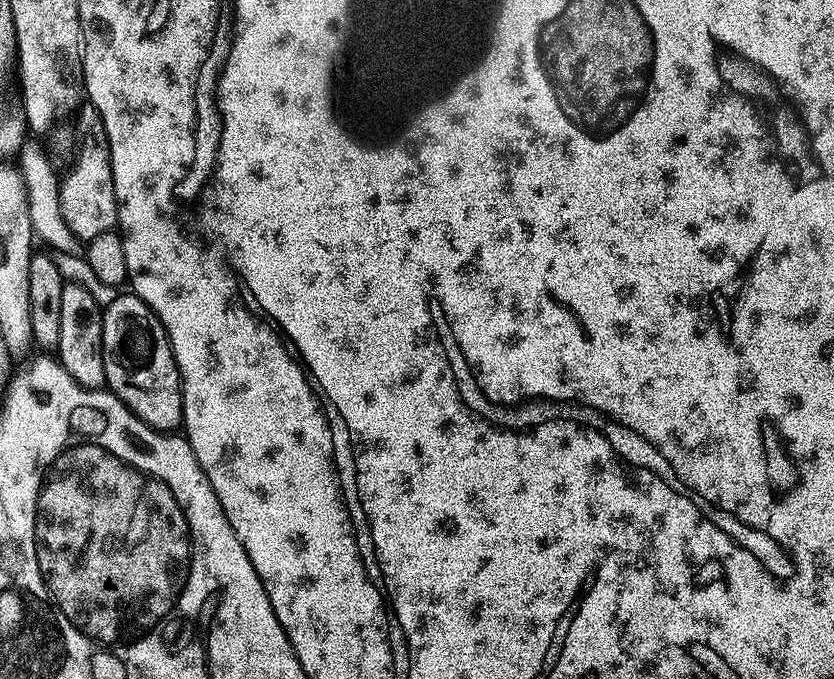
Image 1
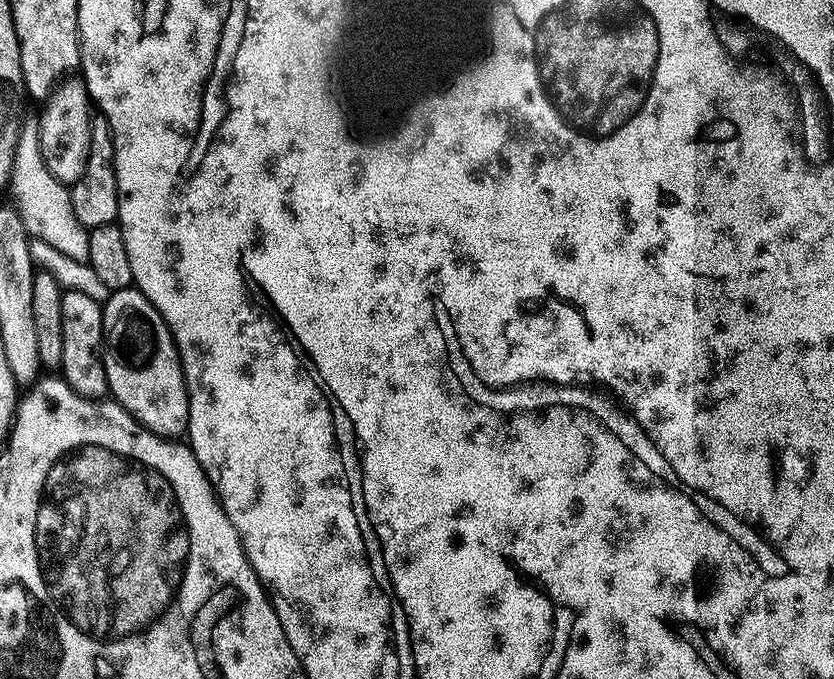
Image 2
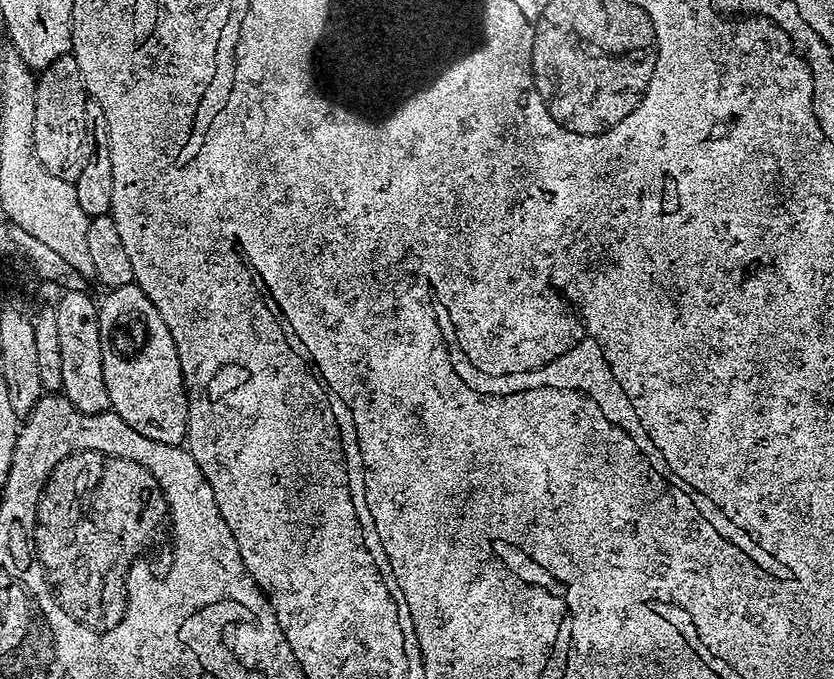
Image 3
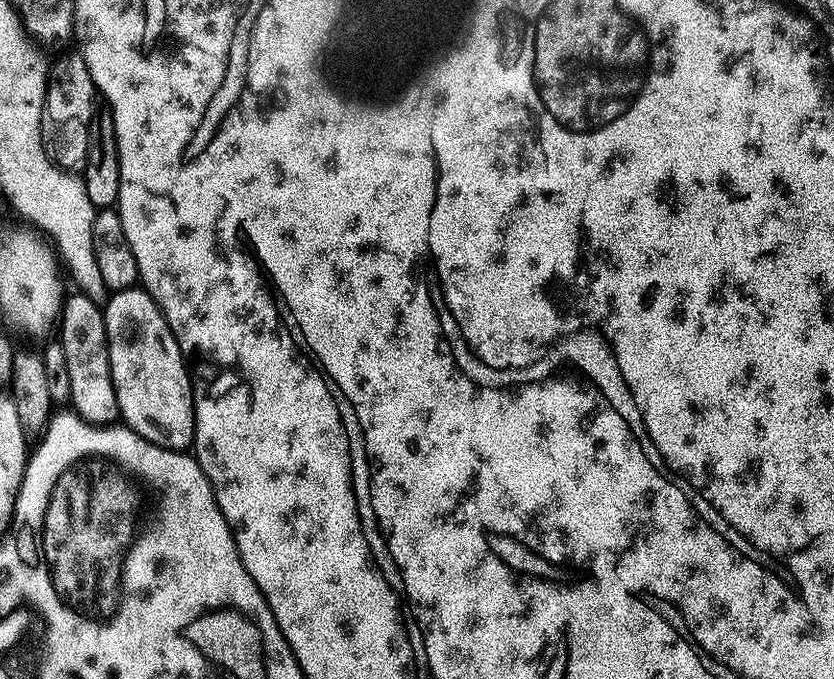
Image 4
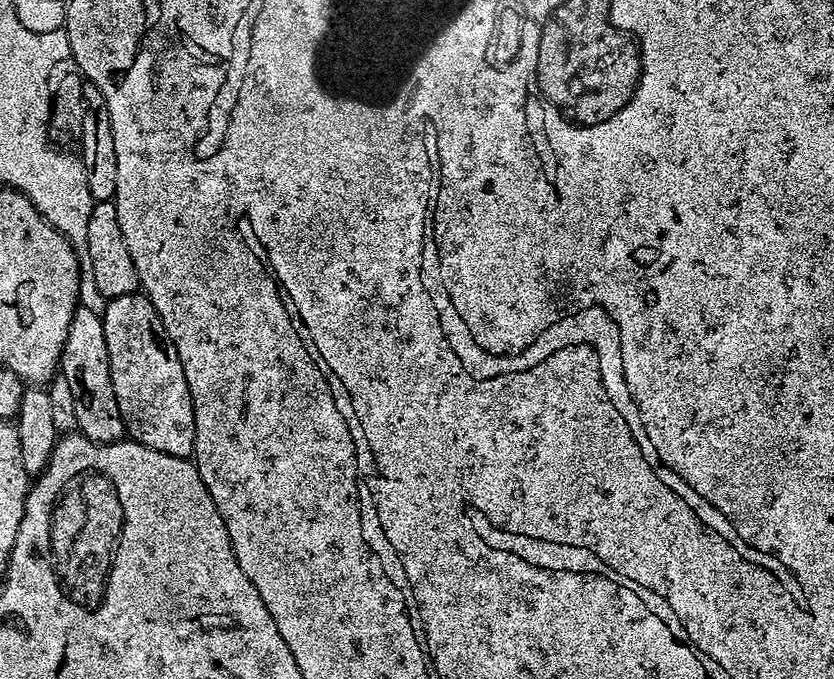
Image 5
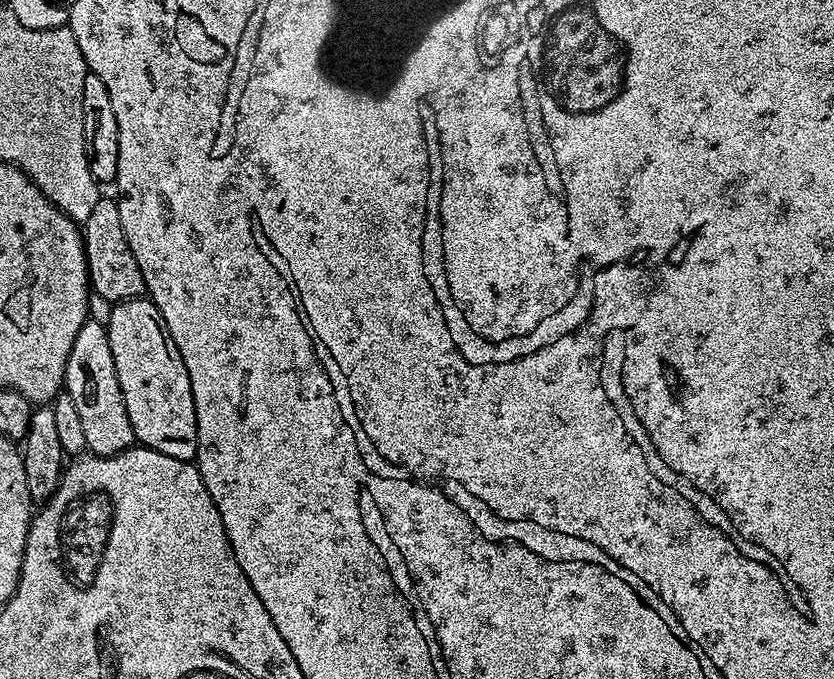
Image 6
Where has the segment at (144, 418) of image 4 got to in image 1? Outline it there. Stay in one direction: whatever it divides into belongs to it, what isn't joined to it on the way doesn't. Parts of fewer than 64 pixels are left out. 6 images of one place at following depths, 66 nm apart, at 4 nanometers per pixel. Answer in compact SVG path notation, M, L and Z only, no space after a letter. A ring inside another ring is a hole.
M117 294L103 309L102 346L107 387L144 424L172 434L184 423L184 391L180 389L180 367L172 353L162 322L134 294Z

